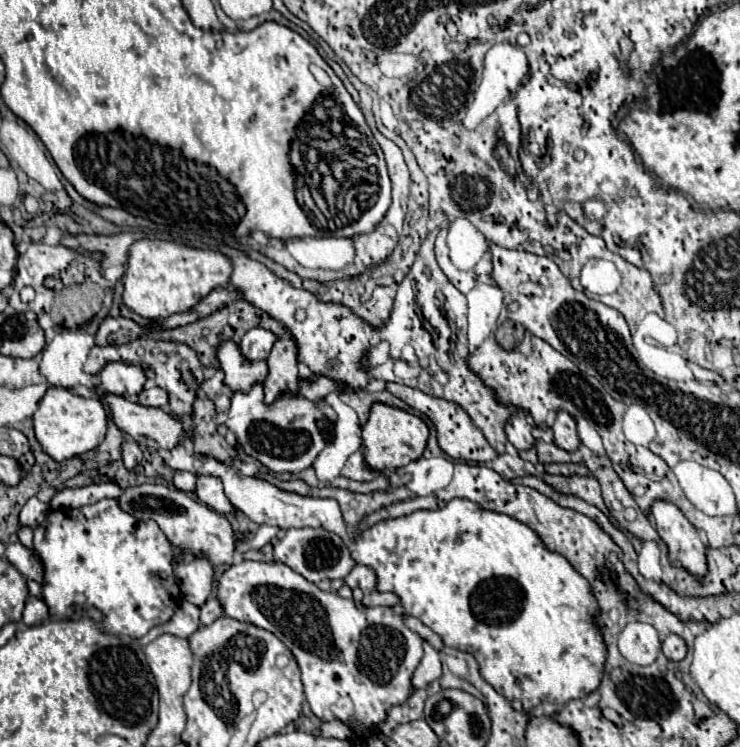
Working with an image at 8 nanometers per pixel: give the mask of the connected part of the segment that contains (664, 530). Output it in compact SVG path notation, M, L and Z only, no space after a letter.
M655 500L651 514L657 522L657 532L669 546L669 558L679 560L695 576L707 572L705 546L697 536L697 528L685 518L685 514L667 500Z

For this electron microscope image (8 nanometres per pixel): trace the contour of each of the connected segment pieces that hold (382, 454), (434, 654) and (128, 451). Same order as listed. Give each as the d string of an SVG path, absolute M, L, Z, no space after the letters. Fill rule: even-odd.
M373 404L369 422L363 426L365 462L373 470L407 466L409 462L421 458L423 450L427 448L427 438L429 438L429 426L419 416L385 404Z
M423 640L423 650L425 650L425 656L423 656L417 672L413 674L413 686L415 688L423 688L429 682L439 680L443 674L443 668L441 668L443 664L441 664L439 652L427 640Z
M133 440L123 442L123 462L125 462L127 470L133 470L141 462L141 450L137 448L137 444Z

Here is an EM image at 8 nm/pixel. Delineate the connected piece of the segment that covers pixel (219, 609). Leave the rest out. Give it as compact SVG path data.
M213 590L213 594L209 596L209 600L205 602L205 606L201 608L201 624L211 624L215 618L221 618L225 614L223 604L217 596L217 590Z

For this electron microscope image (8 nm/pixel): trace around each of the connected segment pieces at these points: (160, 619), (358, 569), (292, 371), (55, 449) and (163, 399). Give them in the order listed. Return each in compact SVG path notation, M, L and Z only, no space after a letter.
M103 498L97 504L81 508L51 510L43 524L35 528L33 550L39 554L45 568L43 600L49 606L51 616L65 616L71 606L95 606L105 614L103 628L107 632L141 638L151 628L169 622L181 602L181 590L173 576L171 542L157 522L139 520L133 514L127 514L115 498Z
M357 564L357 566L349 572L349 576L345 578L345 584L347 584L349 588L359 586L363 592L371 592L371 590L375 590L375 586L377 586L377 574L375 574L373 568L363 566L363 564Z
M293 336L279 338L267 356L269 364L269 376L263 382L265 386L265 402L271 404L281 392L299 392L297 386L297 372L299 372L299 362L297 362L297 342Z
M51 386L45 396L39 402L37 412L33 414L33 424L35 424L35 436L41 442L43 450L57 462L85 454L101 440L105 438L107 432L107 412L99 396L85 398L73 394L69 388L57 388Z
M155 386L155 388L143 390L143 392L139 394L139 402L141 402L143 406L161 408L161 406L167 406L167 404L169 404L169 394L167 394L163 388Z

